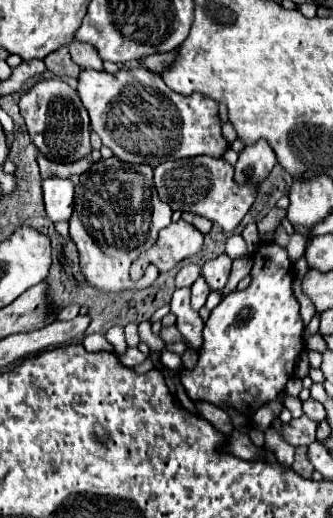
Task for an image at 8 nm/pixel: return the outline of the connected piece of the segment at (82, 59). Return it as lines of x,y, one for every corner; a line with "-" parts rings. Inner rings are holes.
73,41
69,45
71,49
71,57
73,61
81,67
81,69
97,69
101,71
103,69
103,61
101,57
97,55
97,49
89,43
81,43
81,41

